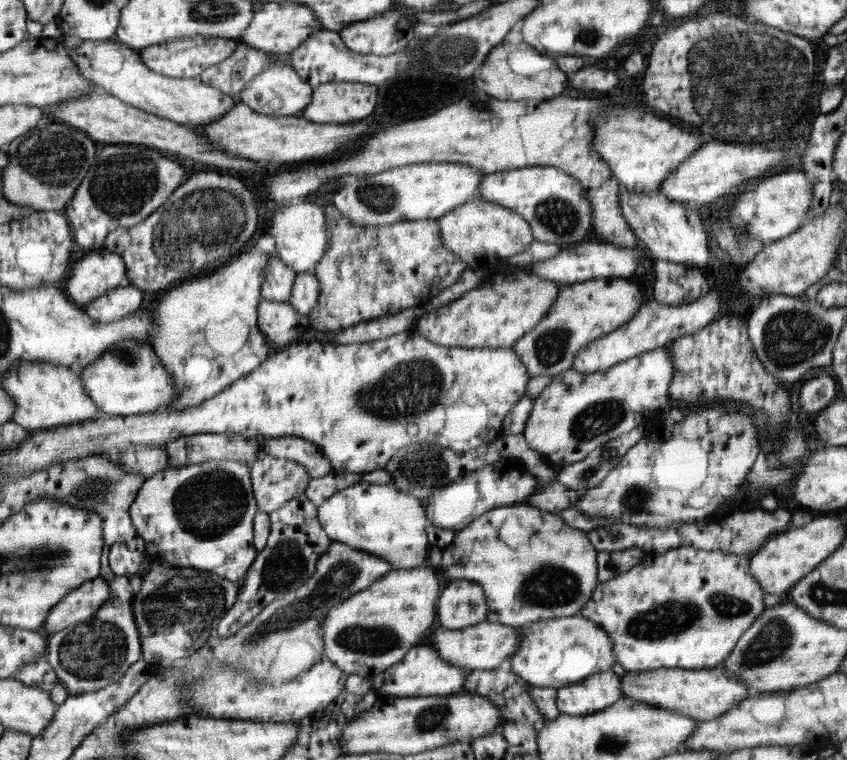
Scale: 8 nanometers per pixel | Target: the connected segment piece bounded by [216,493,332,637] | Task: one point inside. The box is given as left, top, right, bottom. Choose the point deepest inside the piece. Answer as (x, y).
(297, 539)

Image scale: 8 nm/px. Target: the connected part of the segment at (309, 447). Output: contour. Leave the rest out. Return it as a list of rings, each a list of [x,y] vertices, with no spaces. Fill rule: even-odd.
[[[281,437],[266,439],[260,444],[261,455],[274,458],[288,459],[305,466],[312,478],[326,477],[333,472],[328,457],[318,450],[313,442],[308,442],[298,437]]]

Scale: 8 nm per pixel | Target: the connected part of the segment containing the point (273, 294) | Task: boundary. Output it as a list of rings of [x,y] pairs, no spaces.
[[[271,258],[265,270],[263,298],[270,302],[291,301],[298,272],[278,258]]]

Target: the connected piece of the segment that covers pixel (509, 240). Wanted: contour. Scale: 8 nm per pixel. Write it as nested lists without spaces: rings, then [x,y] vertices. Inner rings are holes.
[[[476,197],[437,219],[445,246],[468,264],[514,257],[530,248],[535,240],[530,223],[516,211]]]

